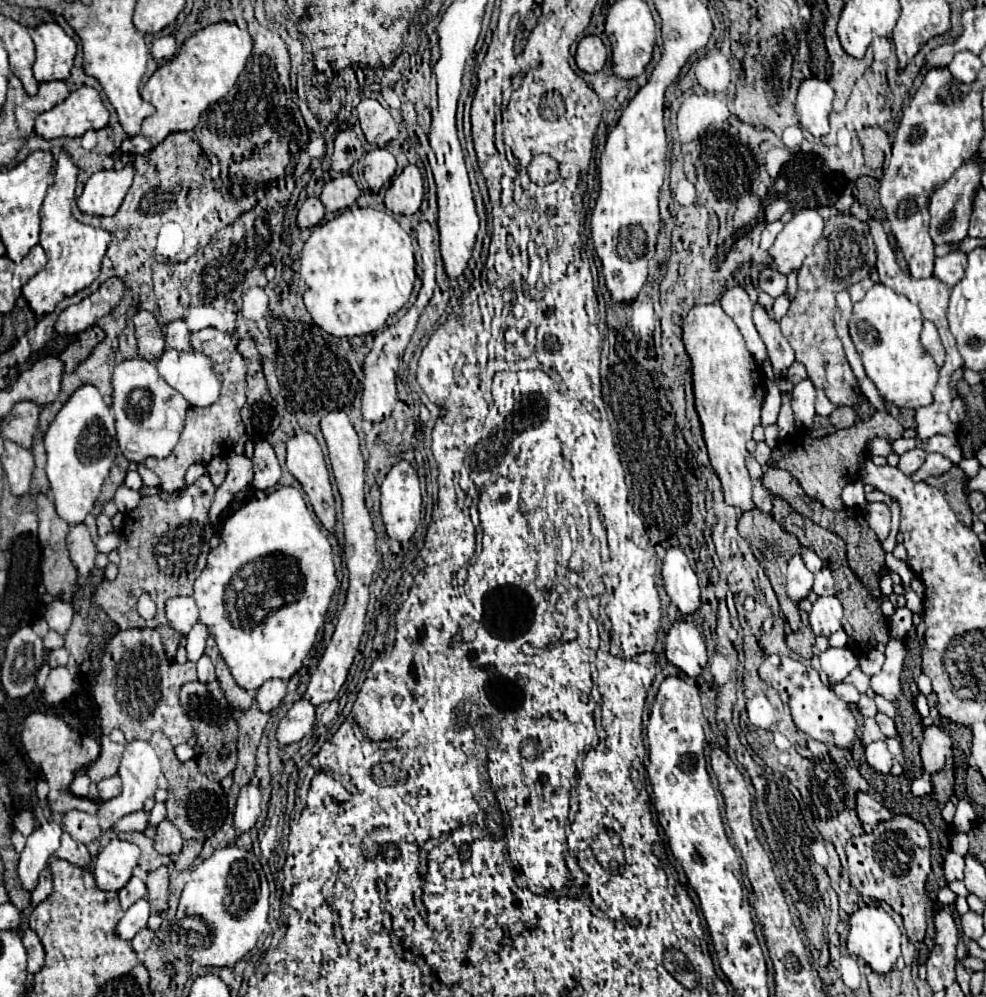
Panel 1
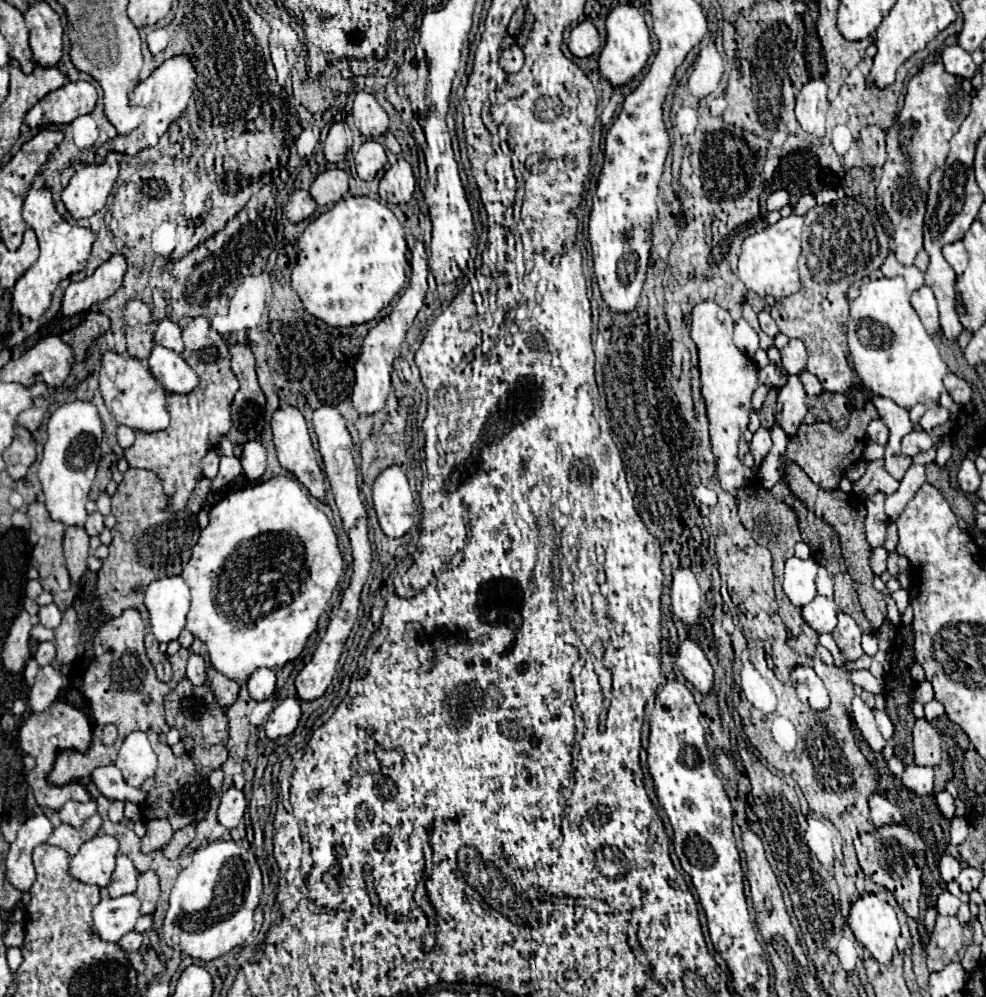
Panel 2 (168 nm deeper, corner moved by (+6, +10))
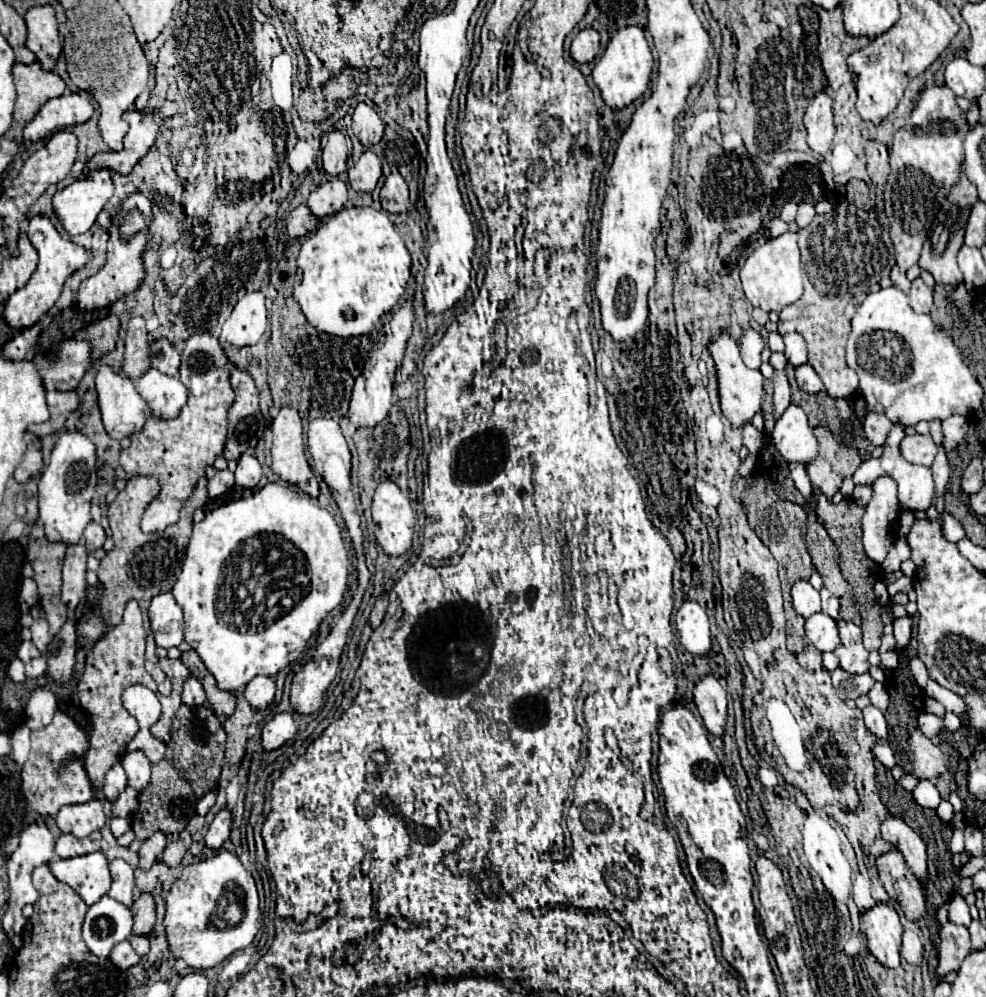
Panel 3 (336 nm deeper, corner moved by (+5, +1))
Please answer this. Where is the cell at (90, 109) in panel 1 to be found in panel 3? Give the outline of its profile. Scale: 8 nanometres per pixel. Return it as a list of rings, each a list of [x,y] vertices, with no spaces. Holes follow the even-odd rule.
[[[67,94],[67,96],[51,98],[35,114],[35,118],[25,126],[25,140],[31,140],[31,142],[43,140],[51,132],[63,126],[87,122],[91,116],[93,116],[93,106],[81,94]]]

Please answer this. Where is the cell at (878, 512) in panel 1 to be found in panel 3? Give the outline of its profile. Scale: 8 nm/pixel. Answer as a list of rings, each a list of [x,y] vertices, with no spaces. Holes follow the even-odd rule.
[[[893,478],[873,482],[873,498],[863,516],[863,548],[871,560],[881,564],[899,532],[899,500]]]

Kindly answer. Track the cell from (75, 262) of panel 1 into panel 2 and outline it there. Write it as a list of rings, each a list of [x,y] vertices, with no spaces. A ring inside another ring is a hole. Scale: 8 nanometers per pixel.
[[[44,187],[30,189],[30,193],[24,201],[24,221],[30,229],[34,229],[34,233],[38,237],[40,257],[16,281],[16,285],[12,289],[12,311],[18,315],[26,315],[30,319],[38,319],[48,309],[56,285],[62,279],[66,279],[72,273],[78,273],[86,267],[86,259],[88,259],[88,255],[92,251],[92,243],[94,243],[94,233],[86,227],[70,225],[68,221],[64,221],[54,209],[50,191]]]

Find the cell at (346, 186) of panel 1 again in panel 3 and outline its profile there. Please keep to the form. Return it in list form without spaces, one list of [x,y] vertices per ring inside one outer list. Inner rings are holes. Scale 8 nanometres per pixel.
[[[335,178],[317,186],[311,192],[307,206],[317,218],[323,218],[323,216],[331,216],[339,212],[345,202],[347,202],[347,184]]]

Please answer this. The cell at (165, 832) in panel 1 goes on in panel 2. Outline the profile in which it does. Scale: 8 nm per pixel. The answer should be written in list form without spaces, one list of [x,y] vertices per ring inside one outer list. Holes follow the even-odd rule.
[[[164,819],[146,821],[146,835],[142,837],[142,851],[152,853],[152,851],[162,849],[172,839],[172,835],[174,835],[174,831],[168,821],[164,821]]]

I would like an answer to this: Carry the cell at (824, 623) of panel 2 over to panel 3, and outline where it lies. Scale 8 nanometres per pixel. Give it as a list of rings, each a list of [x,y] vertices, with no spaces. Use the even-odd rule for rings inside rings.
[[[825,612],[809,616],[805,622],[805,644],[813,644],[819,652],[833,652],[839,646],[835,620]]]

